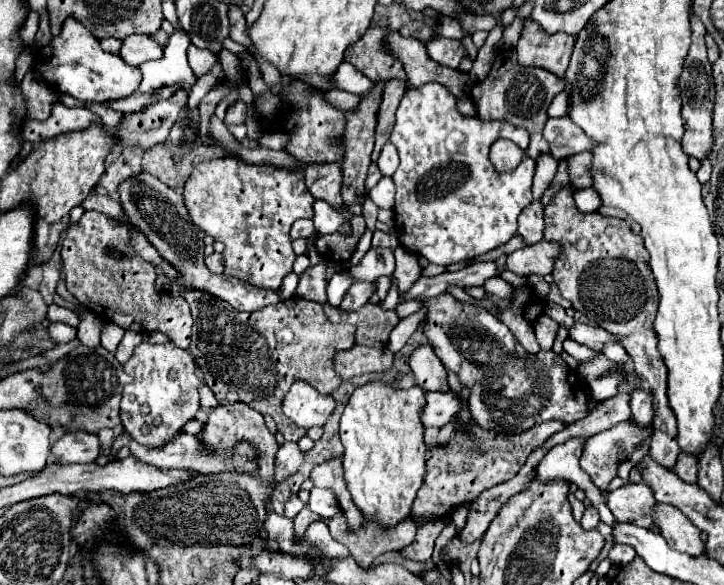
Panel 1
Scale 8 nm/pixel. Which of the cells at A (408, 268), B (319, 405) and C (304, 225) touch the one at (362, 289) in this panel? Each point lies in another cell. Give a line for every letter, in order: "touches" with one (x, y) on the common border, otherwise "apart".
A: apart
B: apart
C: apart

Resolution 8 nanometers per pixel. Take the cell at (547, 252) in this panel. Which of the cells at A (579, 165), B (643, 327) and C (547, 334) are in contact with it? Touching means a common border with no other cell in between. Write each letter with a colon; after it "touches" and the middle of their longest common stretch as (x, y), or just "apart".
A: apart
B: touches (558, 252)
C: apart

